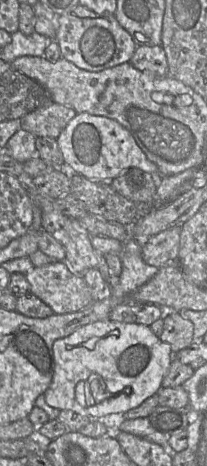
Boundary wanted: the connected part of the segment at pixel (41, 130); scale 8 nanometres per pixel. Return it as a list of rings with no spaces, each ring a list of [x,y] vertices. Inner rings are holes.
[[[52,101],[22,117],[20,128],[32,133],[35,137],[57,139],[76,114],[74,109]]]

